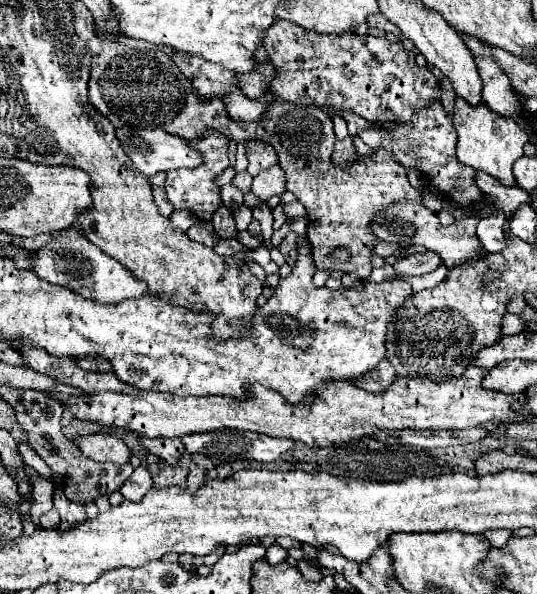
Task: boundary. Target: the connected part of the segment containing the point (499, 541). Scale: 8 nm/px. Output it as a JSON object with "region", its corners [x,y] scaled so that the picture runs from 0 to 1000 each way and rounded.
{"region":[[[907,894],[903,904],[914,911],[918,921],[937,921],[948,911],[952,897],[948,894]]]}

